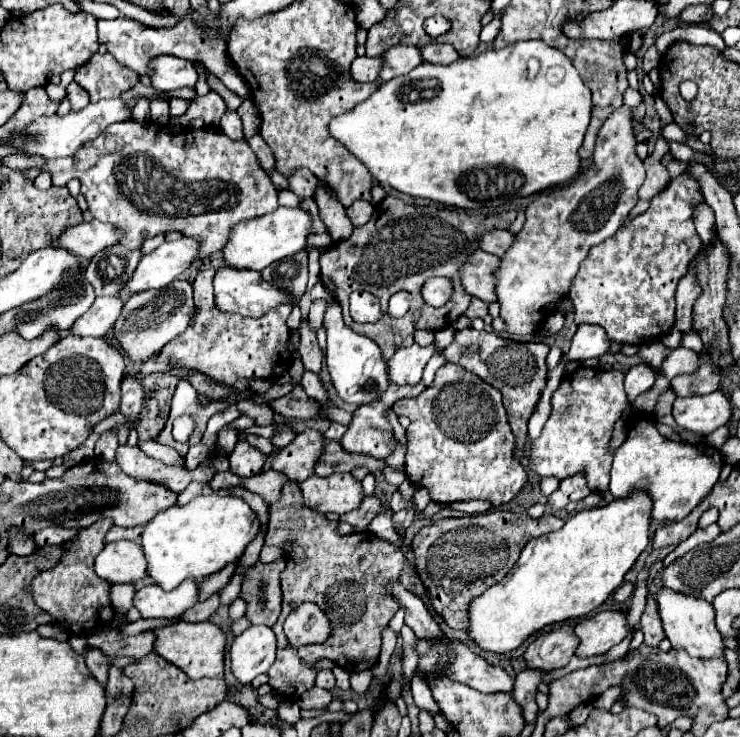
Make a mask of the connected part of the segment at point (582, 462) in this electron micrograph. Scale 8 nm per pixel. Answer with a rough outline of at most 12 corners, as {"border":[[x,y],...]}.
{"border":[[580,366],[552,394],[530,470],[608,492],[624,374]]}

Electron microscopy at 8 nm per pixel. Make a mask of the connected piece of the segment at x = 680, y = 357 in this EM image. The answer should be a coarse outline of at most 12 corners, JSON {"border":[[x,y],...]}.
{"border":[[672,350],[664,362],[666,374],[690,374],[698,368],[698,354]]}

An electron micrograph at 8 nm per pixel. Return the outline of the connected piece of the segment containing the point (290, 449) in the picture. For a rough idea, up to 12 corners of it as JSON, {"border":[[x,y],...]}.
{"border":[[304,430],[270,458],[302,482],[314,474],[322,434]]}

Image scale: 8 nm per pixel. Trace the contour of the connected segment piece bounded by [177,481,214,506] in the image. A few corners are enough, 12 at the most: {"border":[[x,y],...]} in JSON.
{"border":[[192,481],[178,495],[177,504],[183,506],[200,495],[214,491],[208,483]]}

